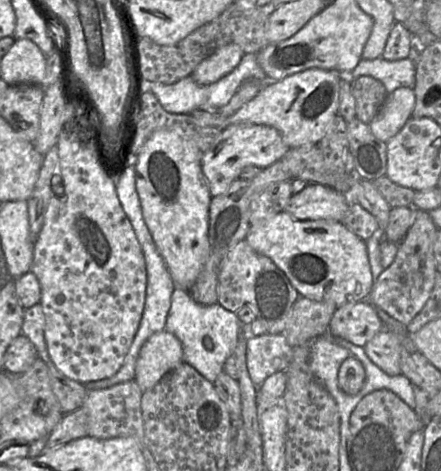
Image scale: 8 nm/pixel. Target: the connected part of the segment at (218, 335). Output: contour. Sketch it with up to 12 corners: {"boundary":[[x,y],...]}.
{"boundary":[[172,293],[165,329],[214,383],[234,353],[236,312]]}

